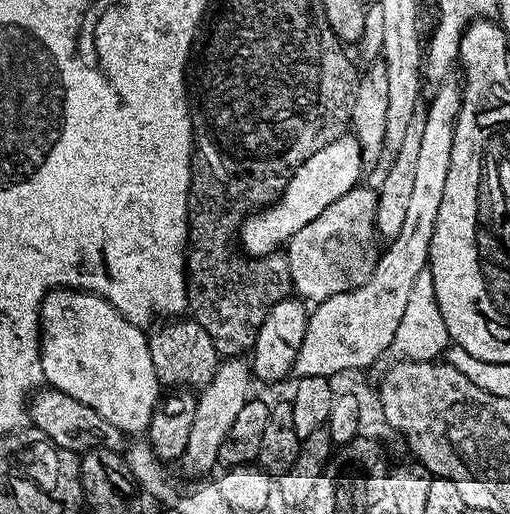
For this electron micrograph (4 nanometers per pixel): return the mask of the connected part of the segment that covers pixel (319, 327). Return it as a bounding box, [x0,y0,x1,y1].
[294,80,461,378]

